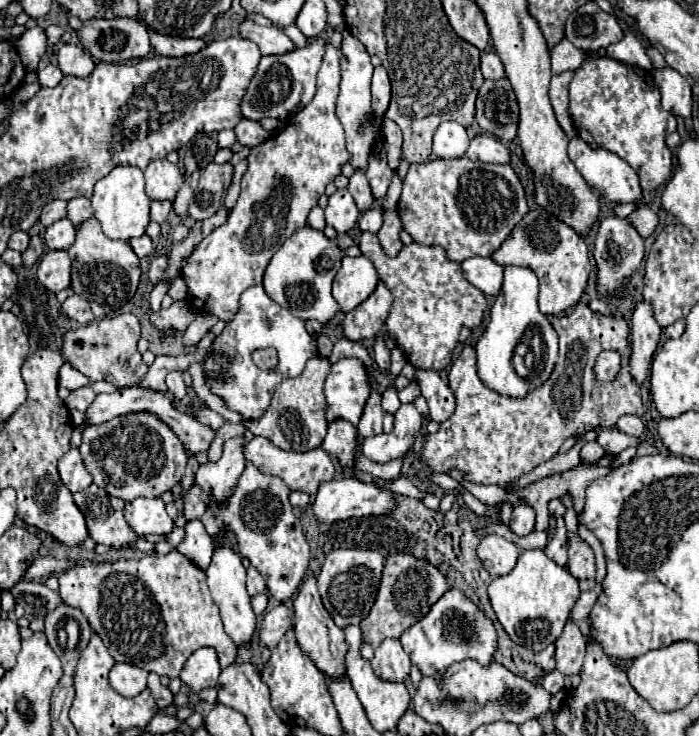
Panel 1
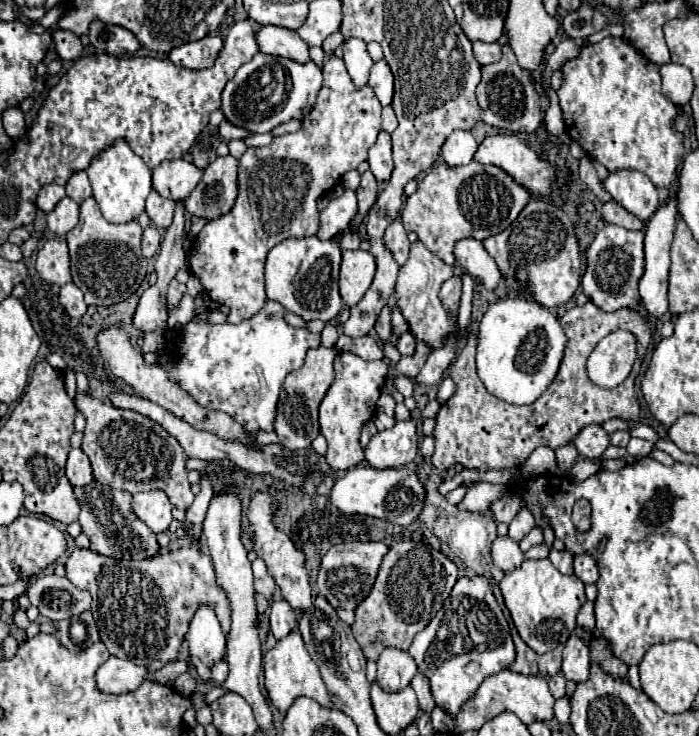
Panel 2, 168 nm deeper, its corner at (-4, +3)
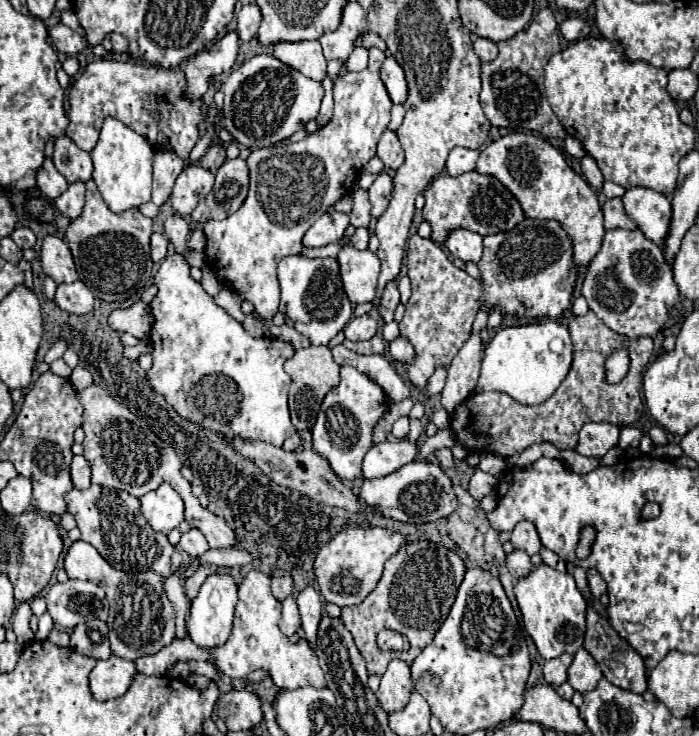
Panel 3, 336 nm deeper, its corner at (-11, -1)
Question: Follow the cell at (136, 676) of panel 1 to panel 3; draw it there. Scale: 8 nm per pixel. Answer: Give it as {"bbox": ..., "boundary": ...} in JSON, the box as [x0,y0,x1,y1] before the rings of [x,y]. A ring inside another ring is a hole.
{"bbox":[90,656,138,700],"boundary":[[[110,656],[108,660],[98,660],[90,672],[90,692],[96,700],[114,700],[126,694],[134,676],[138,674],[136,664]]]}

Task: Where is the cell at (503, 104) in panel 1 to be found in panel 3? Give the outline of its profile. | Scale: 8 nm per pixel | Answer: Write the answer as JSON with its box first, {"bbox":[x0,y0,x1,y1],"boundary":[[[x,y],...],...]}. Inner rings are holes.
{"bbox":[480,8,566,138],"boundary":[[[542,8],[532,18],[526,30],[518,32],[512,40],[500,42],[498,48],[500,48],[498,58],[488,64],[482,64],[480,102],[490,124],[504,128],[532,130],[542,136],[566,138],[566,132],[558,122],[556,114],[552,112],[544,90],[544,66],[554,54],[562,50],[554,12],[550,8]]]}

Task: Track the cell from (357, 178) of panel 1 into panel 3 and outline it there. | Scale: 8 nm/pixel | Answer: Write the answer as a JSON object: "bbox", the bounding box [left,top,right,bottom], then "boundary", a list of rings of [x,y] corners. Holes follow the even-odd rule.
{"bbox":[368,172,392,218],"boundary":[[[380,172],[368,190],[370,204],[372,204],[372,212],[370,212],[372,218],[380,218],[384,214],[390,194],[392,194],[392,178],[388,176],[388,172]]]}

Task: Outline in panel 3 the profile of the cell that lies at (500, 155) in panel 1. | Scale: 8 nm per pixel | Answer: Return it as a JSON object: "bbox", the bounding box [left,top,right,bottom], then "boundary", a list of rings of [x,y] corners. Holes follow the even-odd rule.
{"bbox":[476,132,604,266],"boundary":[[[514,132],[488,144],[478,158],[476,170],[498,178],[522,204],[522,210],[530,218],[552,218],[564,224],[564,230],[574,242],[576,266],[586,266],[600,250],[604,238],[602,210],[596,192],[576,174],[562,154],[546,140],[532,132]]]}

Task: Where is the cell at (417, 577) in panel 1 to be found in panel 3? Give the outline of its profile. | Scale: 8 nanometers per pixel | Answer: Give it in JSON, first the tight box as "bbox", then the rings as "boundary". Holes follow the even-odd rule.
{"bbox":[342,540,466,676],"boundary":[[[426,540],[408,542],[384,564],[384,574],[378,586],[366,596],[366,600],[358,606],[342,608],[342,622],[352,632],[354,642],[368,664],[370,674],[382,676],[392,658],[400,658],[406,664],[412,664],[412,660],[432,642],[434,634],[446,620],[454,604],[456,592],[464,580],[464,574],[466,568],[460,556],[456,556],[452,550],[444,548],[442,544],[432,544]],[[382,628],[392,628],[408,636],[410,650],[386,652],[386,654],[378,652],[376,634]]]}

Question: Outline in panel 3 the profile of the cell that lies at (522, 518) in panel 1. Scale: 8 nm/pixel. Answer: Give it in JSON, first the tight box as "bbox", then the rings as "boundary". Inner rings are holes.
{"bbox":[510,520,542,556],"boundary":[[[528,520],[516,524],[516,528],[512,530],[512,540],[510,542],[512,542],[514,548],[520,548],[520,550],[528,552],[530,556],[538,554],[538,550],[542,548],[536,526],[532,522],[528,522]]]}

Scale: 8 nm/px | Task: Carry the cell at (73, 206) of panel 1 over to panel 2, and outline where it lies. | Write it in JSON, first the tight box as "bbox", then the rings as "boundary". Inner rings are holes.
{"bbox":[65,170,91,202],"boundary":[[[81,170],[81,172],[73,172],[73,176],[69,176],[67,184],[65,184],[65,190],[67,190],[67,196],[73,198],[75,202],[83,202],[87,196],[91,196],[91,184],[89,184],[89,178],[87,178],[87,172]]]}

